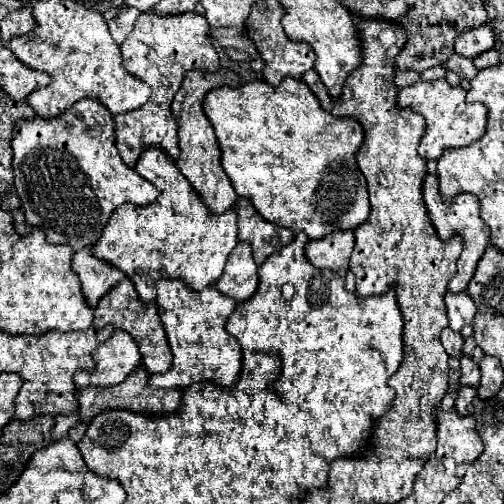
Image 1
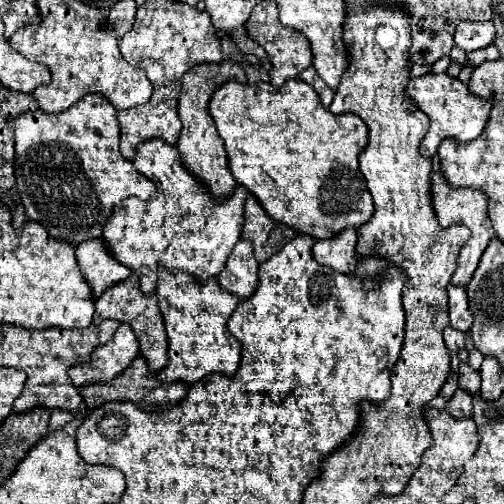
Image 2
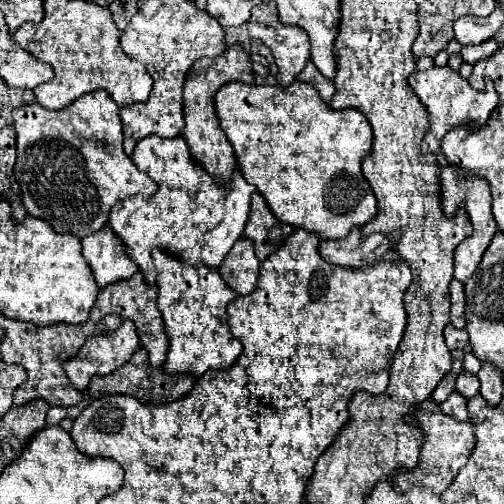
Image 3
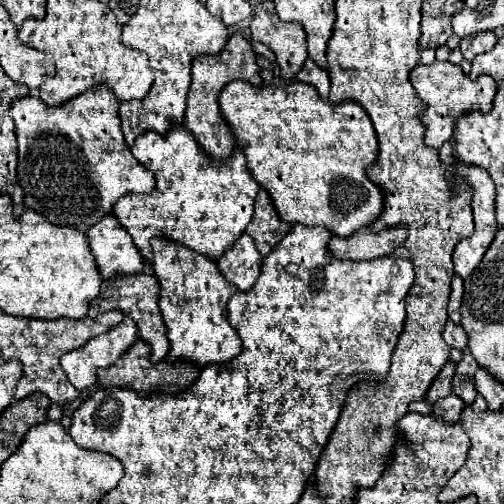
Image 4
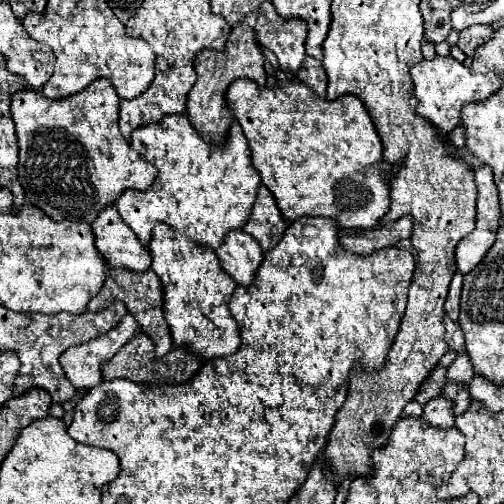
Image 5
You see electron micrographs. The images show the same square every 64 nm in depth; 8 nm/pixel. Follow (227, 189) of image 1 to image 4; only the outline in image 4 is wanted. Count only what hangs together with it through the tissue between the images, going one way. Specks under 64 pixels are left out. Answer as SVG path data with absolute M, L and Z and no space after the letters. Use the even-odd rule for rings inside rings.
M236 32L218 56L198 56L192 62L192 84L186 98L184 126L188 128L188 132L192 132L194 140L212 160L226 160L234 152L234 136L228 130L218 108L218 94L232 80L246 80L254 86L260 84L260 68L256 64L256 54L252 50L250 40L246 40L242 32Z

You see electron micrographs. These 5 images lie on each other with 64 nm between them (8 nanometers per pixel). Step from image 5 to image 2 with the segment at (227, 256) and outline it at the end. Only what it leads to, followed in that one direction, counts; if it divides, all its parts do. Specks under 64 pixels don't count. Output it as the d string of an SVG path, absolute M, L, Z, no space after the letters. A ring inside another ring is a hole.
M240 240L232 256L228 258L224 270L218 274L218 284L222 290L238 296L240 300L248 298L258 286L258 262L248 240Z

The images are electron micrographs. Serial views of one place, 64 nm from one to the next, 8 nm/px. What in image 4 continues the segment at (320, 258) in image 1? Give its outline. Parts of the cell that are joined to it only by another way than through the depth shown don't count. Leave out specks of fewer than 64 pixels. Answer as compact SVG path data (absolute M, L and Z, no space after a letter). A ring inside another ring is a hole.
M394 226L382 232L370 232L368 228L360 228L348 238L332 236L328 246L332 256L338 256L340 260L374 260L402 246L406 236L408 230L404 226Z

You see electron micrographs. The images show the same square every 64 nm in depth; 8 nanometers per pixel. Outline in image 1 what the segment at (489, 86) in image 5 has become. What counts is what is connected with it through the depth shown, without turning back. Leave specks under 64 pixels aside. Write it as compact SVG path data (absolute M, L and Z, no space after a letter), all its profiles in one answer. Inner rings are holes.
M446 80L436 82L422 82L402 88L398 92L398 106L410 108L416 114L422 114L426 120L426 128L420 140L418 154L424 160L438 160L444 150L448 148L464 148L476 140L480 140L486 132L486 120L488 110L484 104L466 104L466 92L462 88L452 88Z

